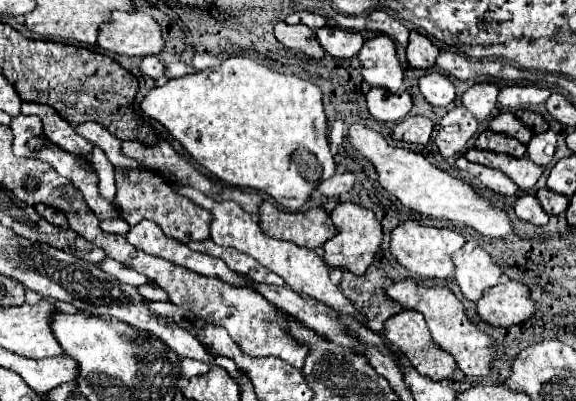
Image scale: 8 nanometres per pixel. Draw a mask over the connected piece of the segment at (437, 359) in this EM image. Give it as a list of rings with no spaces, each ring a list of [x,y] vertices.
[[[402,311],[394,317],[390,317],[386,323],[384,323],[384,329],[382,329],[382,335],[388,343],[396,345],[412,363],[412,367],[422,375],[422,377],[430,377],[432,381],[444,381],[444,379],[452,379],[452,373],[456,369],[456,363],[454,363],[454,357],[452,355],[446,355],[446,351],[438,351],[438,347],[434,347],[430,343],[430,331],[426,327],[426,321],[424,317],[418,313],[418,311]]]

